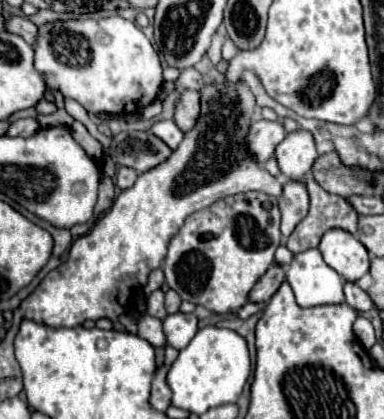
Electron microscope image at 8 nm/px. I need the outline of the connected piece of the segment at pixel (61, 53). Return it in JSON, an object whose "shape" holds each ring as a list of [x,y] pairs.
{"shape":[[[124,17],[68,19],[40,25],[38,39],[34,45],[34,67],[38,67],[38,71],[46,79],[48,91],[60,91],[64,97],[78,101],[88,113],[140,113],[146,105],[150,105],[156,99],[164,83],[160,59],[152,43],[136,23]]]}

